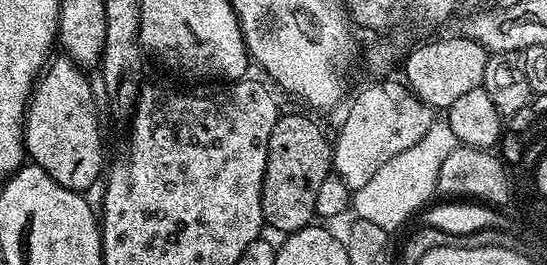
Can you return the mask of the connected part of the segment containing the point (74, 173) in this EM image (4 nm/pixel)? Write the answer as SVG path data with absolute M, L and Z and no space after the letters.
M67 56L55 58L41 73L28 99L28 112L24 120L26 154L54 181L62 184L62 188L88 192L99 178L101 181L106 170L100 118L96 115L92 86L84 75L87 73Z

